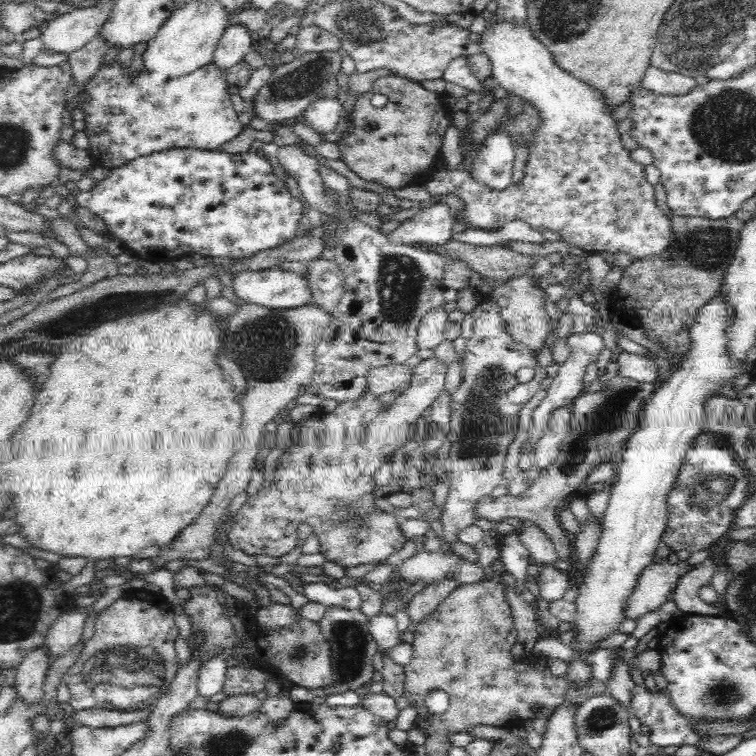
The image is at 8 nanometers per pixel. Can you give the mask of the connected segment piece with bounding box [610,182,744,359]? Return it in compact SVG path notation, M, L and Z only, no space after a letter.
M662 183L655 185L655 195L658 208L663 210L671 221L671 244L667 246L667 252L662 256L645 257L636 259L632 264L619 270L620 278L612 294L612 300L618 304L610 304L612 312L618 314L620 320L627 324L642 326L646 336L652 342L664 342L668 351L677 359L686 355L692 347L692 337L689 336L689 328L697 320L697 311L719 294L723 285L723 276L734 258L734 252L738 248L738 236L743 222L731 217L724 220L708 220L700 217L676 217L673 216L666 202L666 192Z

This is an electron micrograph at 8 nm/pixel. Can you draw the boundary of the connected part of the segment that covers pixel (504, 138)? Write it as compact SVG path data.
M504 130L494 131L480 144L480 151L472 162L470 175L495 191L512 184L512 168L515 159L514 140Z

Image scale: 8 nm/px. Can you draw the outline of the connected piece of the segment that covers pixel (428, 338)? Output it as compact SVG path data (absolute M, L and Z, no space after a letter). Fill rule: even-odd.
M445 303L438 305L438 308L433 308L422 317L419 322L416 344L419 350L422 348L436 348L438 344L447 339L445 330L447 327L448 312L446 312Z

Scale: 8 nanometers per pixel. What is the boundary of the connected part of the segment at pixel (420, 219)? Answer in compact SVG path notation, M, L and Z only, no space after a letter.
M446 203L428 204L392 231L387 239L392 244L423 242L441 246L451 239L453 224L451 208Z

